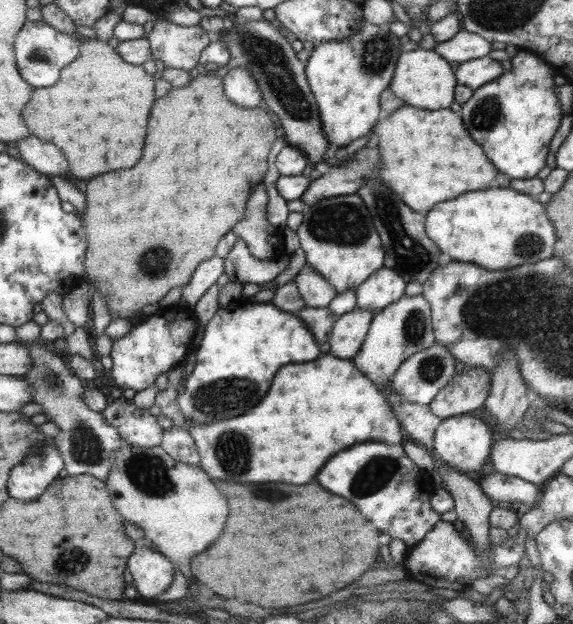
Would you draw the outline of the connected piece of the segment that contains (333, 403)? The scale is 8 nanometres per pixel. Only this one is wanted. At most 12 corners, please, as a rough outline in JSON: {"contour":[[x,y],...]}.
{"contour":[[326,353],[254,412],[194,424],[213,481],[308,484],[350,444],[400,444],[382,390]]}

